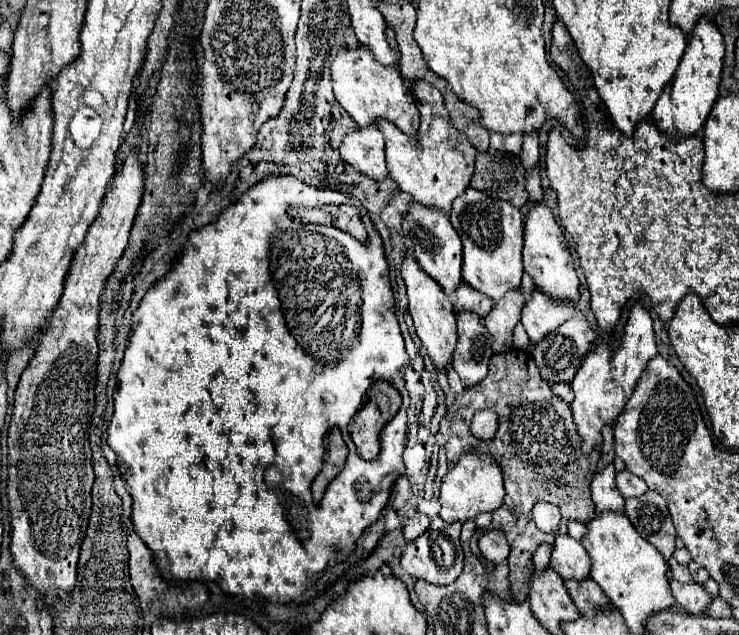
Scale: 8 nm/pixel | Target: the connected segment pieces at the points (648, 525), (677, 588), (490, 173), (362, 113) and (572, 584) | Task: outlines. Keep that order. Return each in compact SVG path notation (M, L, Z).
M647 491L643 497L631 497L625 501L625 515L651 545L659 549L667 565L675 551L675 527L667 509L667 501L655 493Z
M673 579L669 585L671 585L671 593L673 593L675 601L693 615L699 615L711 603L711 595L699 583L685 585L685 583L679 583Z
M489 149L479 153L471 185L515 207L523 207L529 199L525 191L525 167L517 155L507 151Z
M347 45L339 49L337 59L331 65L333 77L333 93L339 105L355 119L359 127L367 127L375 123L375 119L389 119L407 135L415 135L419 127L419 111L413 103L411 93L405 87L405 79L395 65L381 65L369 51L367 45L359 45L357 49L349 49Z
M585 577L583 581L565 581L565 587L583 615L595 615L599 607L609 605L609 599L591 577Z

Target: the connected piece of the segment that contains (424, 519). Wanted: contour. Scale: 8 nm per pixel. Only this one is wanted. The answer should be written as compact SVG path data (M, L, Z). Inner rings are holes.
M415 513L413 517L409 517L407 523L405 523L405 527L403 527L403 535L405 535L405 539L407 539L407 541L417 539L419 535L425 533L425 529L429 527L429 523L431 523L429 517L423 515L423 513Z

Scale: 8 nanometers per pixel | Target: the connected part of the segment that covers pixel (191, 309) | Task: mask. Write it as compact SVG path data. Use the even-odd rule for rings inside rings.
M267 175L251 185L233 205L219 213L219 217L189 233L185 247L179 251L173 261L173 269L163 275L157 283L149 287L139 309L135 309L131 317L131 335L125 349L125 357L121 369L117 373L117 389L115 389L115 413L111 417L107 429L107 443L119 457L119 463L127 469L127 491L133 497L133 513L131 521L135 533L143 539L143 543L153 551L155 565L165 575L165 571L173 579L189 581L215 581L225 593L233 595L261 595L265 599L277 599L281 603L295 601L307 589L309 581L317 573L321 573L329 561L347 559L359 535L379 519L381 511L389 501L389 493L393 483L405 475L403 465L403 449L407 445L407 417L405 411L409 407L409 393L405 389L405 369L409 367L409 357L405 353L403 337L399 331L399 323L393 311L393 291L389 283L389 263L383 253L383 241L375 231L367 209L355 199L355 207L359 209L369 241L361 243L353 235L333 227L333 225L311 225L311 223L295 223L291 225L291 217L281 209L281 175ZM369 379L389 379L397 391L403 395L403 405L399 413L381 429L381 451L373 461L365 461L359 457L347 425L361 407L361 399L369 387ZM329 427L339 427L343 439L349 447L349 457L345 469L335 477L321 503L313 503L311 484L321 467L325 455L323 437ZM269 467L277 467L285 475L283 491L275 491L265 483L265 471Z

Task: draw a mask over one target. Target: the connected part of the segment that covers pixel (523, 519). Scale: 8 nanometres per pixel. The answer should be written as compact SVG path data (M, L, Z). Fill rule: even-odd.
M511 349L507 353L497 353L491 359L487 377L473 387L467 387L465 393L449 407L441 425L447 435L445 451L447 459L455 463L463 449L483 449L491 453L503 467L505 477L505 501L493 511L493 523L489 529L501 529L509 541L509 579L511 579L511 597L515 601L525 601L525 581L527 567L531 567L531 557L541 543L553 543L555 533L543 533L535 527L531 509L539 501L555 503L561 509L559 533L567 533L567 521L587 521L595 513L595 503L591 499L591 477L597 471L597 461L601 449L595 447L591 455L581 451L581 435L571 417L571 407L553 405L559 401L557 395L549 389L549 383L541 379L535 361L529 353ZM491 409L499 417L499 429L491 441L481 441L471 433L471 419L477 411Z

